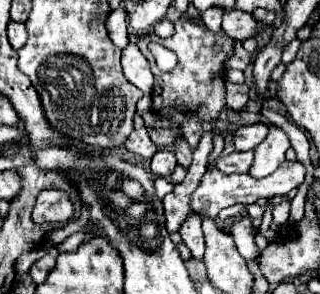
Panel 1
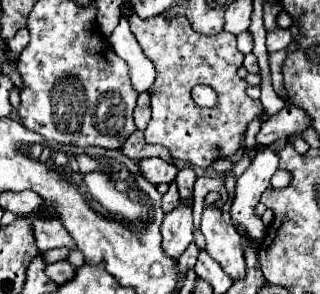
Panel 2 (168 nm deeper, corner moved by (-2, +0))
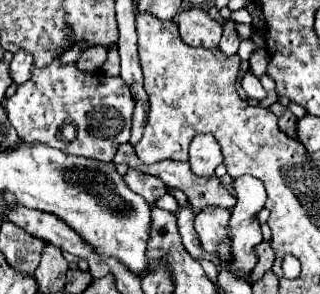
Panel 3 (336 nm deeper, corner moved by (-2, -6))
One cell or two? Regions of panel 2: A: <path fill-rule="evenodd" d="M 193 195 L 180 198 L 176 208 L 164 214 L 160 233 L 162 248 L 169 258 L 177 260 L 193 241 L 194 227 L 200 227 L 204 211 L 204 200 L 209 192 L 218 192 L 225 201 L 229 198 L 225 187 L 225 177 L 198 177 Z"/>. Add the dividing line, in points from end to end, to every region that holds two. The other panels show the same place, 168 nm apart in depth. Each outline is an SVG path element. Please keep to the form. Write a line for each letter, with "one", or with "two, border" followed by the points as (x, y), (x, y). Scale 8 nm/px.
A: two, border (191, 197), (192, 223), (195, 226)

